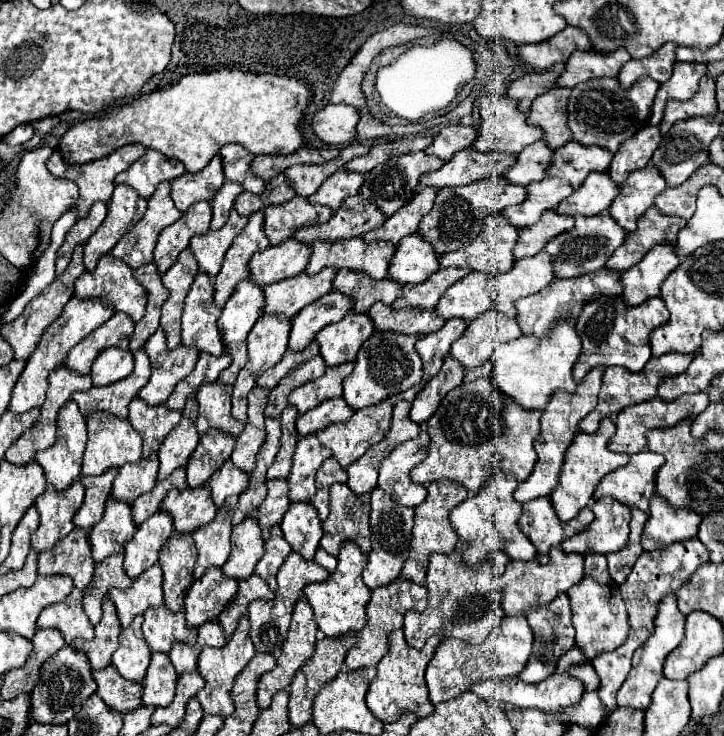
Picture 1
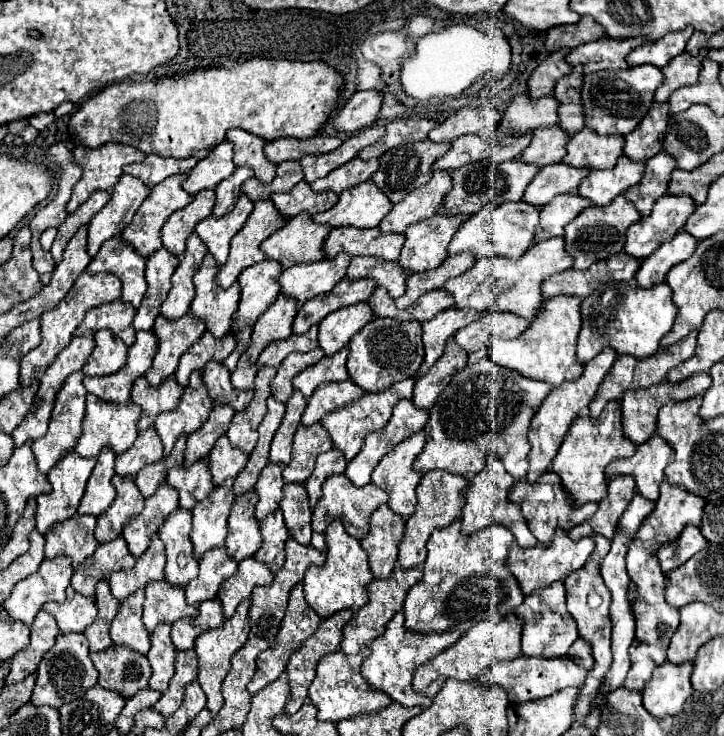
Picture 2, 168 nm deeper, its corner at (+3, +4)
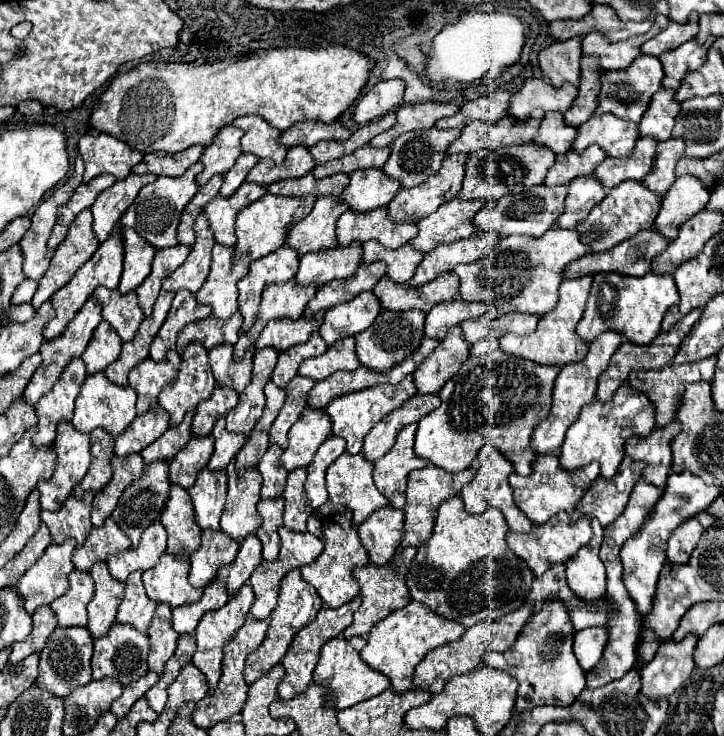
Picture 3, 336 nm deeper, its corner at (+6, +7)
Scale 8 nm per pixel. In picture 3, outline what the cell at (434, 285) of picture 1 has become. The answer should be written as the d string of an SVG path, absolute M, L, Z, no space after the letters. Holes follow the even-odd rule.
M474 232L470 238L438 246L436 250L432 250L430 254L424 256L420 266L416 268L416 274L410 282L410 286L422 286L426 282L432 282L438 274L454 270L454 266L458 266L458 264L468 264L468 262L478 260L492 246L496 246L498 240L500 240L500 234Z

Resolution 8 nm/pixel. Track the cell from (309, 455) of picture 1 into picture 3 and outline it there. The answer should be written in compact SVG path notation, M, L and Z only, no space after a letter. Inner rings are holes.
M306 408L298 422L288 432L288 448L282 454L282 466L286 470L306 468L320 444L332 434L332 422L326 410Z

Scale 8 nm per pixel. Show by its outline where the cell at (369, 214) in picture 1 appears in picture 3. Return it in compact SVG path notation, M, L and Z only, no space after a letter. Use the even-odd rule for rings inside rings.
M366 168L350 174L350 184L340 196L356 212L384 208L398 194L400 182L390 178L382 168Z

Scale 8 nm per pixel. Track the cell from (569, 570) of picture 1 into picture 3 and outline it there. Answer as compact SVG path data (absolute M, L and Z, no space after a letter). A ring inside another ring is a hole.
M566 512L556 514L554 518L550 518L544 524L534 526L528 534L518 534L518 532L508 532L508 546L532 568L532 572L536 576L542 576L552 564L556 562L566 562L568 558L572 558L582 546L586 546L586 542L592 538L592 528L590 528L590 520L586 516L582 516L576 522L570 522Z

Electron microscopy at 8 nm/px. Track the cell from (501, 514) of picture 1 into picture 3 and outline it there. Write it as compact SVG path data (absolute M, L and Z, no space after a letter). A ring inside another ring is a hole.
M484 444L484 448L478 452L478 462L480 462L480 468L478 468L474 480L470 484L466 484L466 488L462 488L462 494L460 494L464 500L464 510L468 514L482 514L488 506L494 506L506 514L508 526L512 530L530 532L532 522L526 516L522 516L522 510L516 510L514 498L512 498L512 486L508 484L508 476L514 472L512 462L506 456L502 456L498 448L494 448L490 444Z

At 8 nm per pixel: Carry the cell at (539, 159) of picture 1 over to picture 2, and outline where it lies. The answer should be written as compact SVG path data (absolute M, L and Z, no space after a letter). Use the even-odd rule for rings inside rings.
M557 125L535 129L531 145L521 153L521 161L537 167L559 163L567 153L565 151L567 141L569 141L569 135L563 133L563 129Z

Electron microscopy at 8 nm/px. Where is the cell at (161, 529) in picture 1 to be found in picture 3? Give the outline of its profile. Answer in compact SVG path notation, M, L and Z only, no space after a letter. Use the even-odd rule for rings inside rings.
M158 460L152 462L150 466L146 466L146 470L142 472L142 478L136 478L122 494L122 498L118 500L118 506L112 512L114 522L128 534L128 538L132 540L132 546L138 546L140 542L140 534L144 532L144 528L148 528L154 518L158 518L168 502L168 492L170 492L170 480L168 480L168 460Z

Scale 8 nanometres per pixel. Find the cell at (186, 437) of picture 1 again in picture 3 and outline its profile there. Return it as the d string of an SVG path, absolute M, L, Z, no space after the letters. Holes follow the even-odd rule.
M190 342L186 354L182 356L180 372L170 386L164 386L158 394L158 404L170 414L170 426L182 422L188 410L194 410L202 400L206 400L216 382L208 364L208 350Z

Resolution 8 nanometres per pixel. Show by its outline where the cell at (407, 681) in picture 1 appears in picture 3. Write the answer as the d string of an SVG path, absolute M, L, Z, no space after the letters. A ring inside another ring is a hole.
M410 602L404 608L398 608L388 614L388 618L374 624L374 628L368 634L368 642L362 648L362 660L372 666L374 670L386 674L392 682L392 688L396 692L406 692L412 688L412 674L416 664L434 648L442 644L450 644L460 638L460 634L466 632L466 628L454 620L446 620L432 610L426 610L420 602Z

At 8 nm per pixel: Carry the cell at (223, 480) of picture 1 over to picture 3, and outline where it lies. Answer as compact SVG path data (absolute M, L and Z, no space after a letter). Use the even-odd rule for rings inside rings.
M218 418L218 422L214 424L214 430L212 430L212 436L216 440L216 446L214 446L214 454L206 468L208 470L224 470L230 464L230 460L240 452L240 448L244 446L246 434L228 432L224 418Z

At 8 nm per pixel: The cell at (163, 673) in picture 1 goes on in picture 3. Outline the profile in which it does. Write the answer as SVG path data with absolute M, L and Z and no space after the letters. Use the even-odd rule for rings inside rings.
M158 604L154 618L148 628L148 640L150 640L150 654L148 654L148 668L152 672L162 674L166 660L174 654L178 632L172 628L172 610L166 604Z

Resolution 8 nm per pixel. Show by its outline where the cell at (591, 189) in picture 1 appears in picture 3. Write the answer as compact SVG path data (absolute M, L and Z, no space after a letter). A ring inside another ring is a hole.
M640 138L630 156L606 158L596 168L596 176L606 188L614 188L624 180L644 180L644 176L652 170L656 146L658 142L654 142L654 138Z

